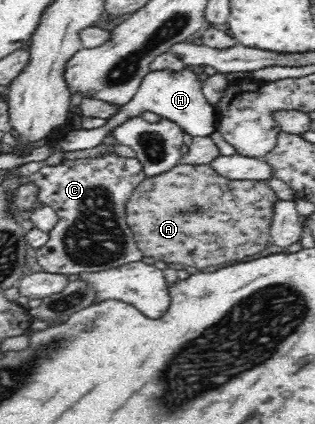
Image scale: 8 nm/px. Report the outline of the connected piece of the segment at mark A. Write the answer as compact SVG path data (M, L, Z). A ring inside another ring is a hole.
M179 163L156 177L146 177L137 186L127 202L126 221L144 256L155 261L163 260L167 265L186 264L207 268L225 262L237 263L237 260L263 252L271 241L270 226L278 200L267 181L233 180L221 176L210 164Z

